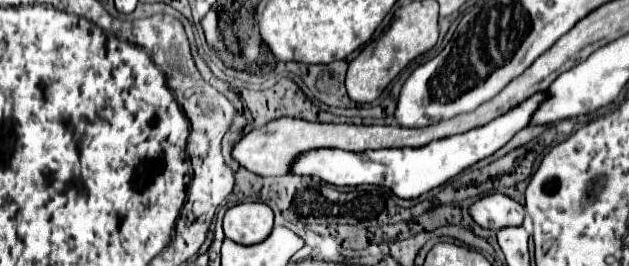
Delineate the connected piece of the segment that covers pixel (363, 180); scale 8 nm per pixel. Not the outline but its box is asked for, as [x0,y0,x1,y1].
[292,92,546,200]

